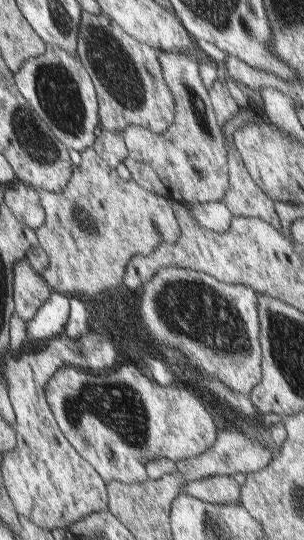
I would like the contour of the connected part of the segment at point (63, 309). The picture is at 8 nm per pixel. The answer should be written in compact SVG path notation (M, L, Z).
M52 290L48 302L42 304L34 320L28 322L28 340L47 340L65 333L71 314L70 297Z

